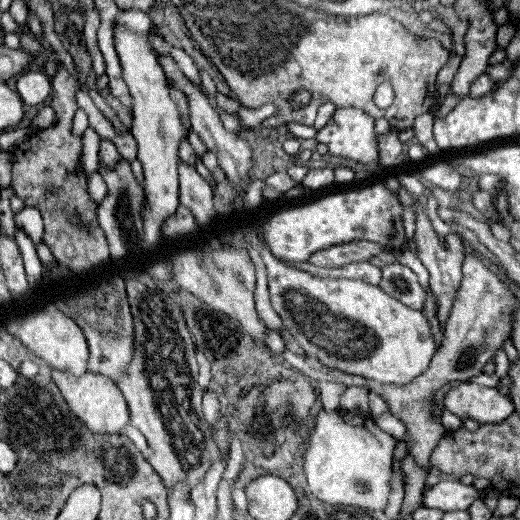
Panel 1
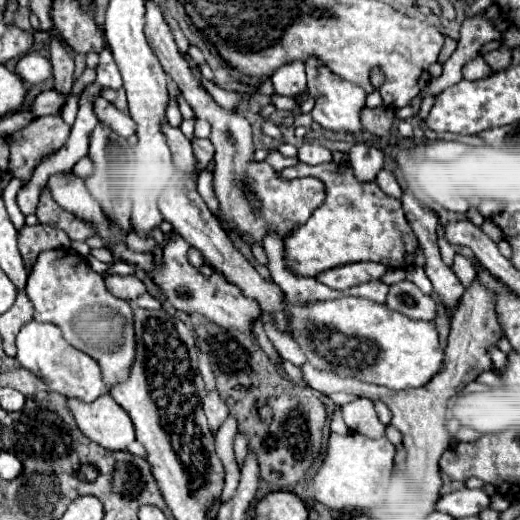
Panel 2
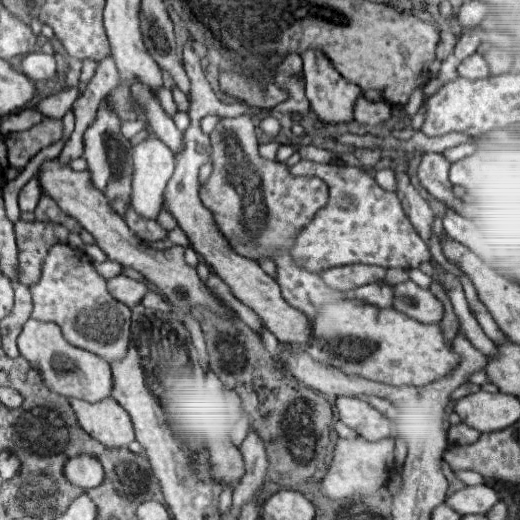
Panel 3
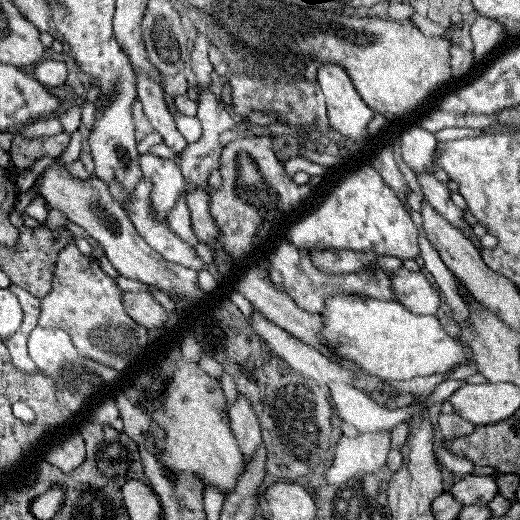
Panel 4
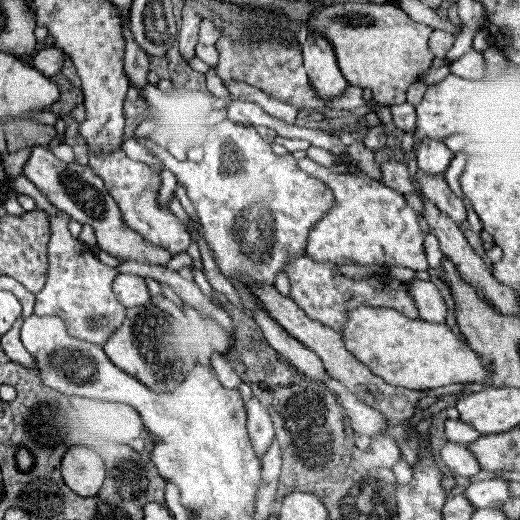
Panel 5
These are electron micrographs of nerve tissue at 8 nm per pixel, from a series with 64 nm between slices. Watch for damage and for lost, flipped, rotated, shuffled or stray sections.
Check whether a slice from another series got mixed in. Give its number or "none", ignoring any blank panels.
none

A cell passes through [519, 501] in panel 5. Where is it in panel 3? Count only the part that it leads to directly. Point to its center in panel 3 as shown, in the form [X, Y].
[499, 515]

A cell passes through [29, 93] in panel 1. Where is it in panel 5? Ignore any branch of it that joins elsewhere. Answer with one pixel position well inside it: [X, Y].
[51, 60]

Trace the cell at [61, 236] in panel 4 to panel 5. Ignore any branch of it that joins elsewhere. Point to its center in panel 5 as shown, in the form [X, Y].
[16, 246]

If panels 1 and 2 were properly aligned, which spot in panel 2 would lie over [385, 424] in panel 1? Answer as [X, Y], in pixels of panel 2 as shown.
[389, 436]

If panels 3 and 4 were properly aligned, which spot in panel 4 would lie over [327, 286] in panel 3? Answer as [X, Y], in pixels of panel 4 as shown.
[315, 272]

